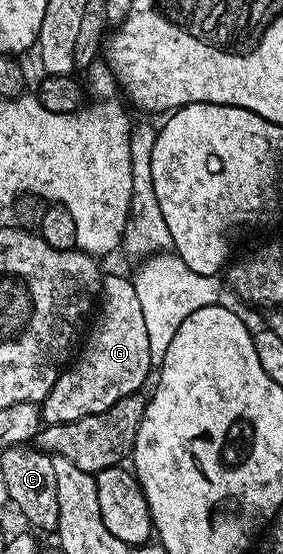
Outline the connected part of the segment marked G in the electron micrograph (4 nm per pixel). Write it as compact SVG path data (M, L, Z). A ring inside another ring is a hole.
M106 273L101 280L101 292L99 295L99 310L101 306L101 315L97 318L98 330L90 336L85 342L85 347L81 350L81 355L74 357L71 364L66 365L60 376L55 380L55 384L51 388L51 392L45 397L44 402L40 403L41 417L50 426L58 426L64 422L74 422L79 420L83 416L91 416L92 414L98 414L99 412L107 412L107 408L111 408L111 404L115 404L123 396L131 396L132 394L138 393L142 389L141 385L149 378L149 373L154 369L151 364L151 343L147 341L147 324L143 320L143 307L139 305L139 292L135 292L133 287L133 278L127 276L124 278L121 274L109 274Z

